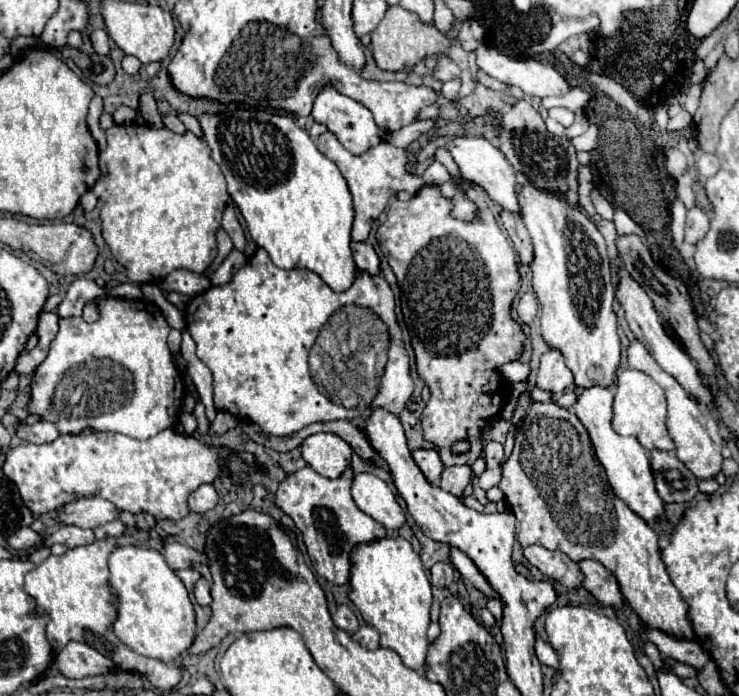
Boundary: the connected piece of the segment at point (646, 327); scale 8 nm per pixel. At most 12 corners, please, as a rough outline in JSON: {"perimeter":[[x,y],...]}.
{"perimeter":[[624,270],[616,300],[634,336],[690,396],[712,406],[696,364],[664,332],[652,300]]}

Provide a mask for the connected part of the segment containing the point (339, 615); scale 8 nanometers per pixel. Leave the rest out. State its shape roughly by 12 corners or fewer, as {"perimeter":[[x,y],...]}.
{"perimeter":[[338,606],[334,624],[348,634],[358,630],[358,620],[348,606]]}

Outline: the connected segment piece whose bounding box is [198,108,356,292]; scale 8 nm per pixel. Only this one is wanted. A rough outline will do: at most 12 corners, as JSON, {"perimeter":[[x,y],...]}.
{"perimeter":[[290,114],[198,116],[252,240],[350,288],[352,196]]}

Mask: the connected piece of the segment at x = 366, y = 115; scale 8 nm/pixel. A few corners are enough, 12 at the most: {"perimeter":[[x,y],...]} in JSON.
{"perimeter":[[334,86],[318,90],[312,118],[352,154],[388,134],[364,104]]}

